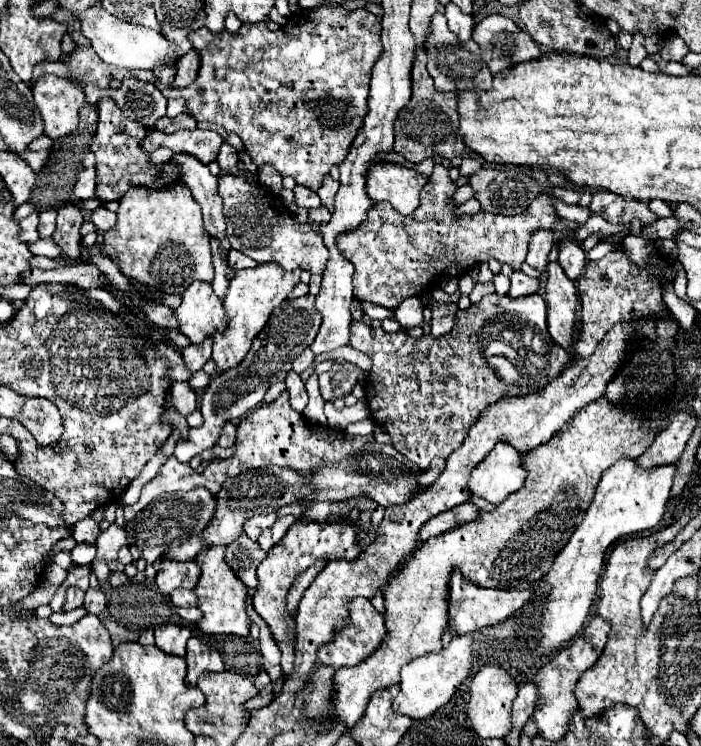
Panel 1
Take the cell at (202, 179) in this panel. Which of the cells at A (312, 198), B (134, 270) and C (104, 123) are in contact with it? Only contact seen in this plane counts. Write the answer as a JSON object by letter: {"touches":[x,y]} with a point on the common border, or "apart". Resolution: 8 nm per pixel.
{"A":"apart","B":{"touches":[198,204]},"C":{"touches":[176,168]}}

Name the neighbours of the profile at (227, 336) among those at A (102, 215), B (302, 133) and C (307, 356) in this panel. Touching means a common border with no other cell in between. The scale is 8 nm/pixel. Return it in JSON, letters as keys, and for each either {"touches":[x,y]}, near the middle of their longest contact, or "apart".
{"A":"apart","B":"apart","C":"apart"}

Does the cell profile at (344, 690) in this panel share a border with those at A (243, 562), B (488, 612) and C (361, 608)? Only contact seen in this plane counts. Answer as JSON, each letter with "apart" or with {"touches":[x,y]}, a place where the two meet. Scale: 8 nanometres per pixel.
{"A":"apart","B":{"touches":[473,583]},"C":{"touches":[372,653]}}

